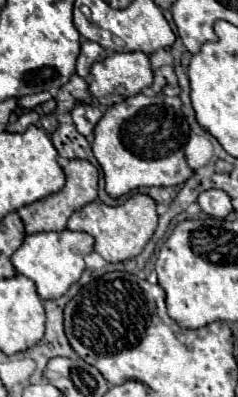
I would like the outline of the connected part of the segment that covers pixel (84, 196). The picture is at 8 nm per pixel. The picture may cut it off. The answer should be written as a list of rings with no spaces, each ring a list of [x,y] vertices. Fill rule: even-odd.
[[[68,161],[68,165],[64,167],[64,175],[66,175],[66,185],[62,191],[42,199],[42,201],[36,201],[34,205],[26,205],[26,207],[18,209],[18,215],[22,219],[26,235],[44,233],[44,231],[64,231],[66,221],[74,211],[96,201],[96,197],[98,197],[98,169],[94,165],[90,165],[88,161]]]

